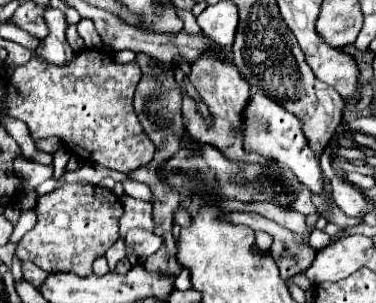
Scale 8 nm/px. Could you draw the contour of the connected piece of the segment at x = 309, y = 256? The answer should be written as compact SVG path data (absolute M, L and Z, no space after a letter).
M234 212L230 214L230 222L238 222L244 224L252 230L260 230L272 236L272 258L276 260L278 268L280 268L280 276L284 280L288 280L290 276L302 274L304 270L314 262L318 250L308 246L308 234L296 234L290 232L288 228L260 216L260 214L246 214L246 212Z

